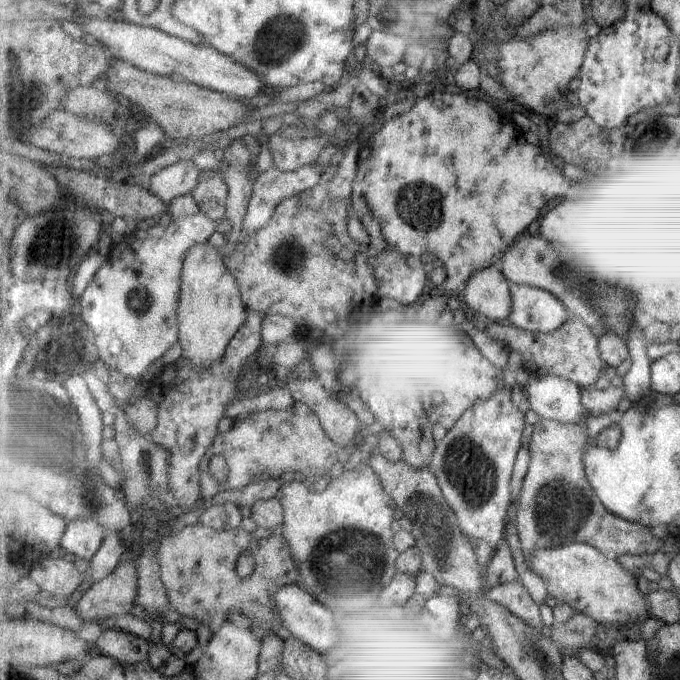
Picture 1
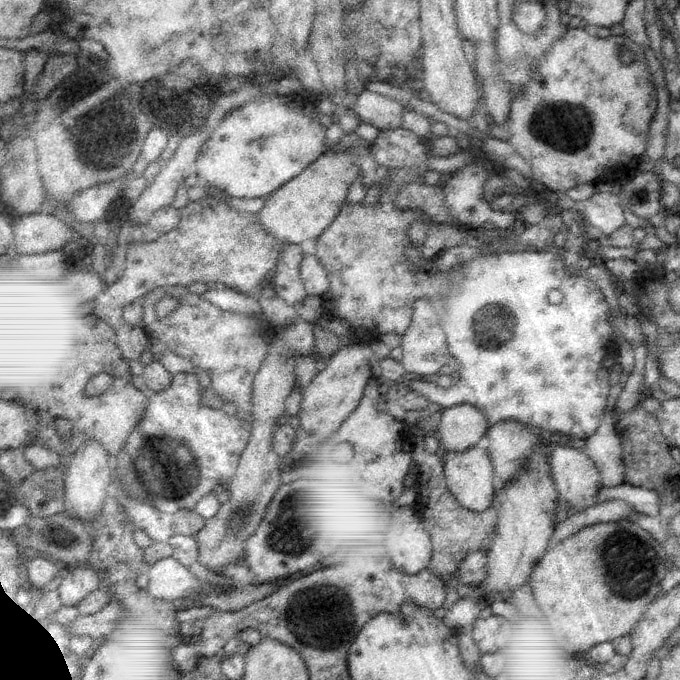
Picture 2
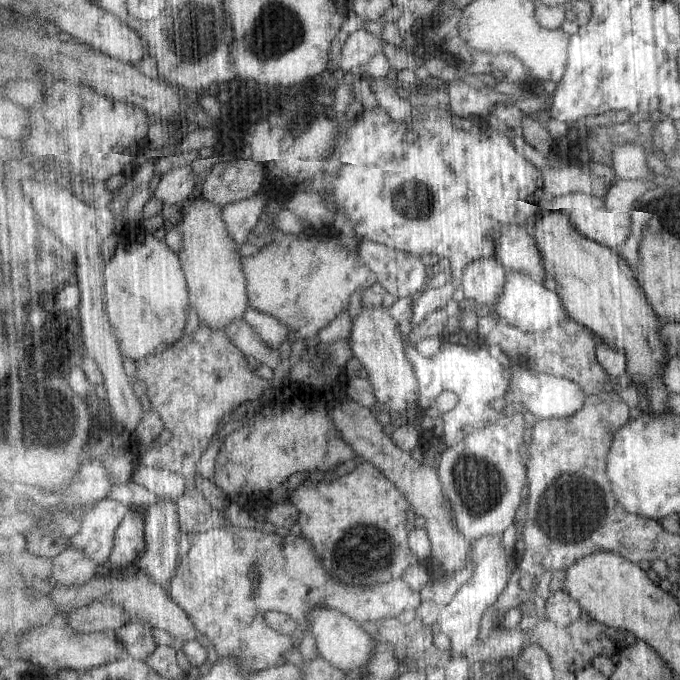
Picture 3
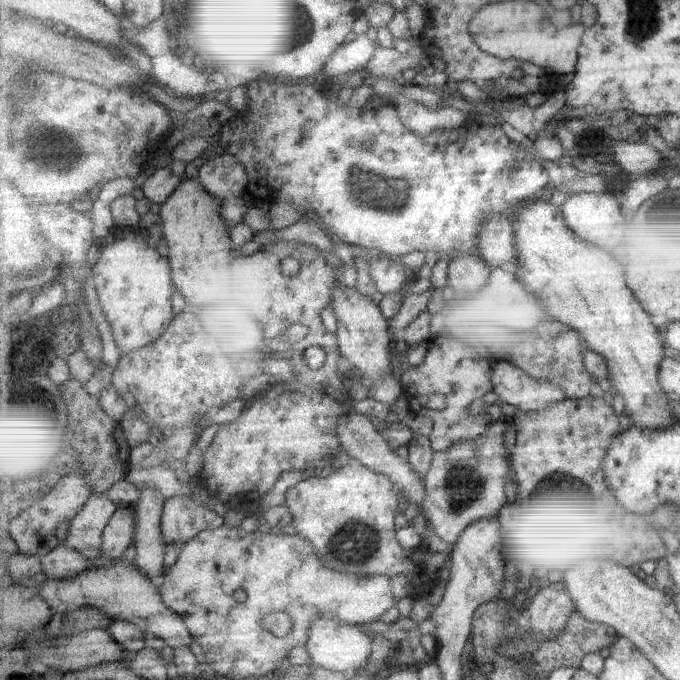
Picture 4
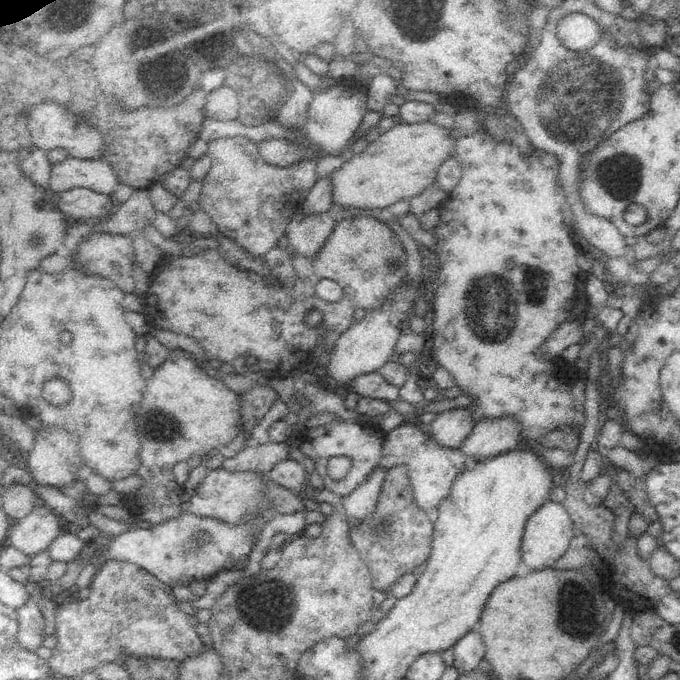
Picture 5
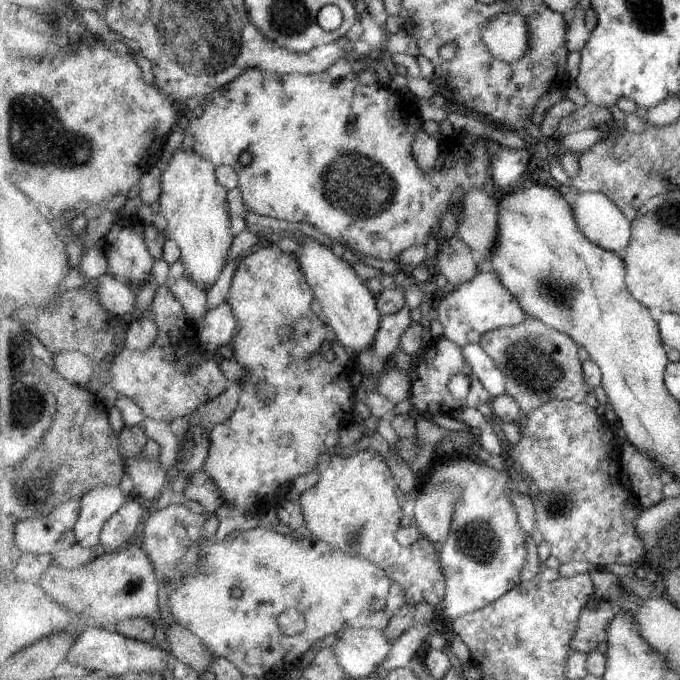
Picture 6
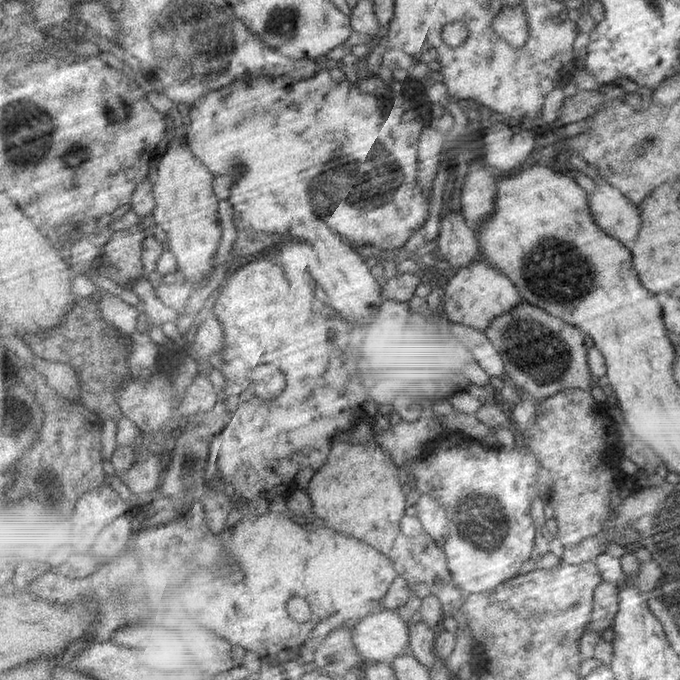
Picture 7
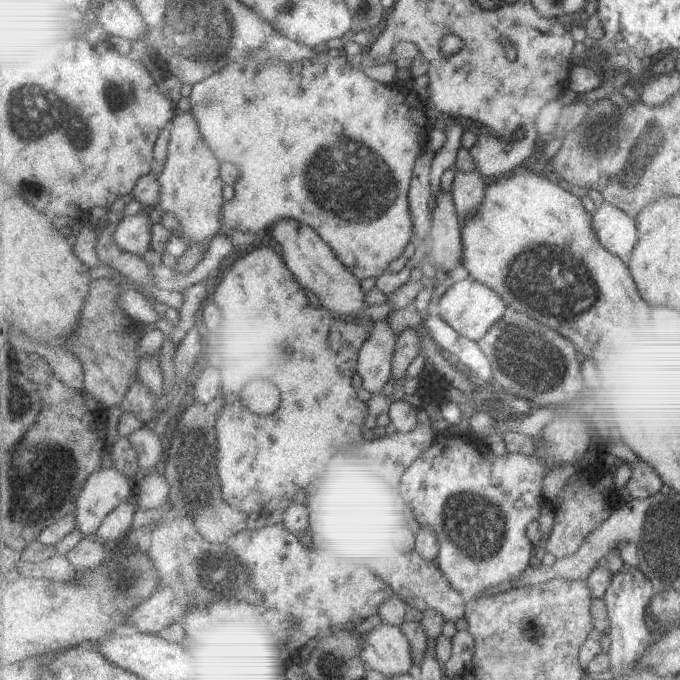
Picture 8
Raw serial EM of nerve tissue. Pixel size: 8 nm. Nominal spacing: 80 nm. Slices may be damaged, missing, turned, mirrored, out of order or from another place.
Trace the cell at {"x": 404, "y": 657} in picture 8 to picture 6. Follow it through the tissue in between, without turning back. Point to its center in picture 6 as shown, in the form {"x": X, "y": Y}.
{"x": 362, "y": 652}

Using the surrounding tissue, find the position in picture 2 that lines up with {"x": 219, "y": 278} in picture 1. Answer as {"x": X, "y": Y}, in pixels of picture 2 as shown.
{"x": 325, "y": 205}

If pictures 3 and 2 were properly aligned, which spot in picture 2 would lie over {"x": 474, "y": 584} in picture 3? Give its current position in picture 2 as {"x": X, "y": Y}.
{"x": 205, "y": 576}

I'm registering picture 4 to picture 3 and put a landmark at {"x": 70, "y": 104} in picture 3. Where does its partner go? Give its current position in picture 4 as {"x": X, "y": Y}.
{"x": 81, "y": 105}

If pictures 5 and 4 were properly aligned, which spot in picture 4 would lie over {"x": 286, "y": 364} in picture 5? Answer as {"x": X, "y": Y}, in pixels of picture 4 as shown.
{"x": 343, "y": 399}

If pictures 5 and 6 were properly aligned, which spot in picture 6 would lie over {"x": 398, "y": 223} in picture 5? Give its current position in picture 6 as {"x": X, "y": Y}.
{"x": 252, "y": 243}

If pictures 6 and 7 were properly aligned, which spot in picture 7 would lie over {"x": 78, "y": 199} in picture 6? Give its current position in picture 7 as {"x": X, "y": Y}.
{"x": 72, "y": 212}

